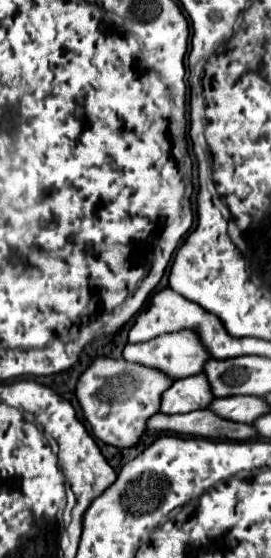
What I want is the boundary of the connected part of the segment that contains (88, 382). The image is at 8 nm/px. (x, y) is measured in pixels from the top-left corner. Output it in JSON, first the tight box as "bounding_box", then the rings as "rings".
{"bounding_box":[77,357,171,447],"rings":[[[97,357],[77,381],[77,399],[89,421],[93,435],[107,445],[133,447],[145,431],[145,421],[159,411],[159,399],[171,379],[161,371],[127,363],[123,359]]]}

